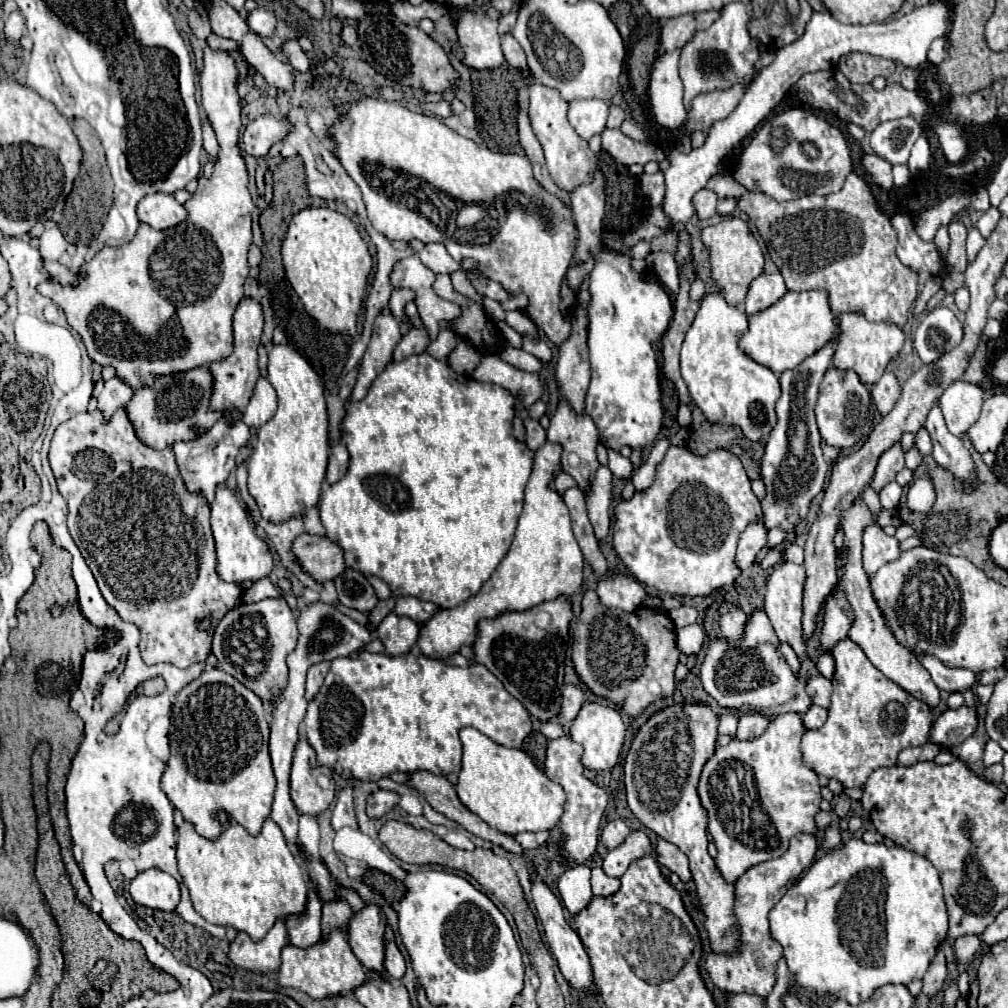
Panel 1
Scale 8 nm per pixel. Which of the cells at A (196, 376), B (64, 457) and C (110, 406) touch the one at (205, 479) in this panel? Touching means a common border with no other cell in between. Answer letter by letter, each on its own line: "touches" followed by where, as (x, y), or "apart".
A: touches (198, 434)
B: touches (184, 481)
C: apart

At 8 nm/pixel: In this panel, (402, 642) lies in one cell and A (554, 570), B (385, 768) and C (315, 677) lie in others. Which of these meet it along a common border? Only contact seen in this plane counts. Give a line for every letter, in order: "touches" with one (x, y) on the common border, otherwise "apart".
A: touches (418, 637)
B: touches (397, 655)
C: apart

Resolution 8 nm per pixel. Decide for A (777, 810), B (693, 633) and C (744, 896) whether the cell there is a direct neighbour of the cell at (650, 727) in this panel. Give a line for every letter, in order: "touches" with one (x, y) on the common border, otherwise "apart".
A: touches (697, 790)
B: apart
C: touches (734, 927)

